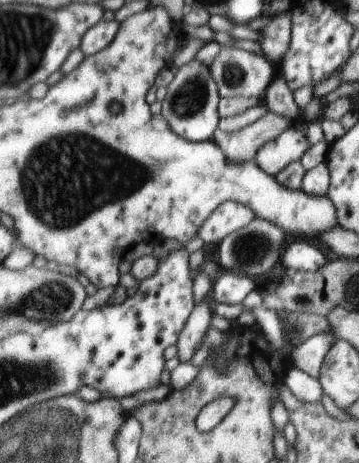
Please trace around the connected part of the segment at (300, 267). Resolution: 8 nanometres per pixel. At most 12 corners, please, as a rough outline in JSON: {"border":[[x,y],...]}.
{"border":[[308,240],[286,244],[280,263],[287,272],[310,273],[328,260]]}

